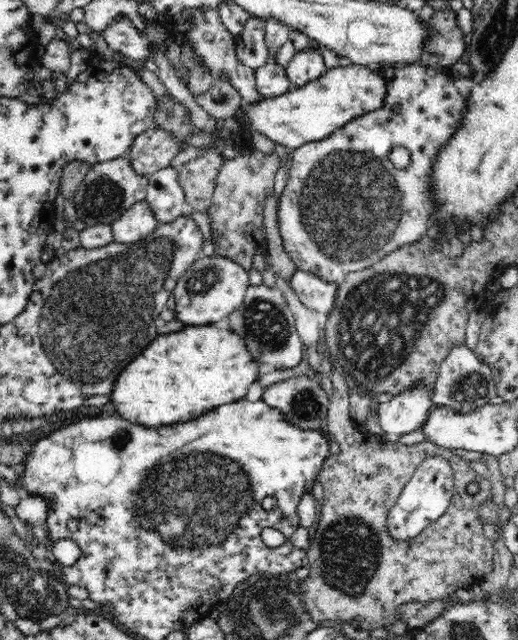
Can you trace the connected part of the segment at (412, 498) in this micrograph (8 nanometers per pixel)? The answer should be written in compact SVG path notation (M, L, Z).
M426 456L404 486L397 503L388 513L390 536L396 540L410 540L417 537L447 511L454 497L454 486L453 471L448 460L442 456Z

